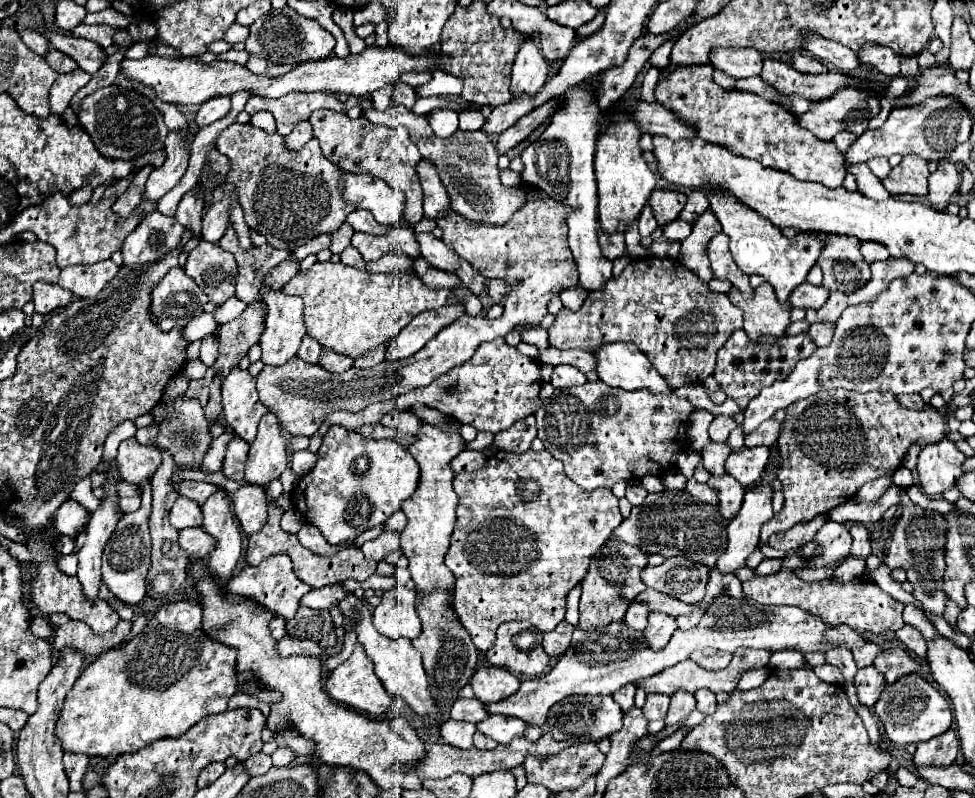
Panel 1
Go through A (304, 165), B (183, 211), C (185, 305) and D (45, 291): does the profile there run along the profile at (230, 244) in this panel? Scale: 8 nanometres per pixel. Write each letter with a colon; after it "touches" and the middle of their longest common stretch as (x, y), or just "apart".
A: touches (278, 248)
B: apart
C: apart
D: apart

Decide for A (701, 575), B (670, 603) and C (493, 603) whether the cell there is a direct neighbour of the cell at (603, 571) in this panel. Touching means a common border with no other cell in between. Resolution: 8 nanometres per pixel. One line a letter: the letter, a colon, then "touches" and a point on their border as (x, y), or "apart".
A: touches (640, 576)
B: touches (639, 592)
C: touches (591, 558)

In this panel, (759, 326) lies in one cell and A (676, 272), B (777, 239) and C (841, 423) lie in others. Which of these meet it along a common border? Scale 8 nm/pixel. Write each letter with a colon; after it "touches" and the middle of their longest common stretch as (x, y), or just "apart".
A: touches (743, 316)
B: touches (774, 292)
C: apart

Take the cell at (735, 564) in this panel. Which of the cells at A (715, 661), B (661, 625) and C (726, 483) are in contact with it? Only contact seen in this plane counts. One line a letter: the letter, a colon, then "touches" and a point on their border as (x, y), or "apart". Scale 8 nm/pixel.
A: apart
B: apart
C: touches (740, 506)

